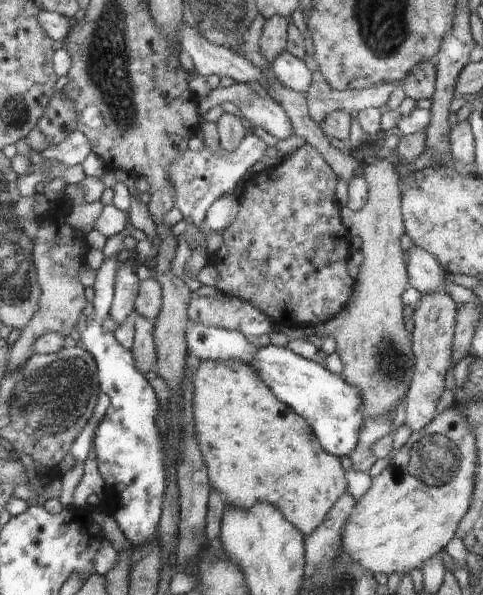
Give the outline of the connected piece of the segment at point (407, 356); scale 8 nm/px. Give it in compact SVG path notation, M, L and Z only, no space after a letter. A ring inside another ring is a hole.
M375 158L364 163L362 175L366 179L368 187L366 204L359 211L342 209L345 225L362 239L362 246L359 249L363 254L363 260L357 274L358 284L354 287L352 298L345 308L332 320L326 321L324 326L313 326L308 329L294 327L290 331L272 332L270 338L272 345L287 347L292 341L303 339L307 333L320 335L323 338L328 335L334 336L337 344L336 352L343 362L342 378L361 390L365 418L373 419L382 415L394 416L396 404L400 402L400 398L406 394L408 386L411 385L412 366L416 362L412 356L413 348L410 348L411 336L408 336L404 320L402 320L402 300L400 300L402 292L408 286L407 268L402 260L404 252L400 248L400 236L404 234L405 227L402 226L400 174L392 162L388 162L387 159Z

